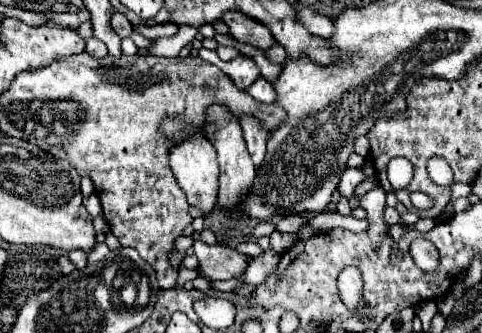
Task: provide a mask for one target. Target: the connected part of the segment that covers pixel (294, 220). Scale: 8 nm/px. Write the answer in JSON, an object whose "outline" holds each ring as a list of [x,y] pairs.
{"outline":[[[292,214],[292,216],[286,216],[284,220],[280,220],[278,224],[278,230],[280,232],[298,232],[302,226],[308,226],[308,216],[302,216],[302,214]]]}

